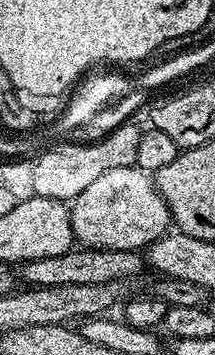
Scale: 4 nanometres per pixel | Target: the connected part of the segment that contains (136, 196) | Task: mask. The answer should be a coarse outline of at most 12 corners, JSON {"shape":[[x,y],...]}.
{"shape":[[135,165],[105,171],[70,202],[75,240],[139,251],[171,211]]}

